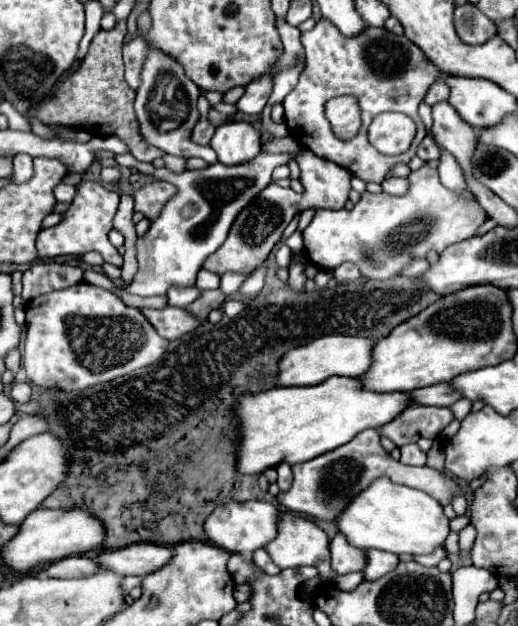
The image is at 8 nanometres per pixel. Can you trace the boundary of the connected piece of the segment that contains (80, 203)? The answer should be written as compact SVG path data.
M83 179L77 183L77 193L69 205L69 209L63 213L63 219L49 229L43 229L37 235L37 253L39 259L55 259L59 255L83 255L87 251L97 251L107 263L113 263L117 267L123 265L123 257L117 253L117 249L109 243L107 233L113 229L111 219L119 205L119 193L103 187L97 181Z

